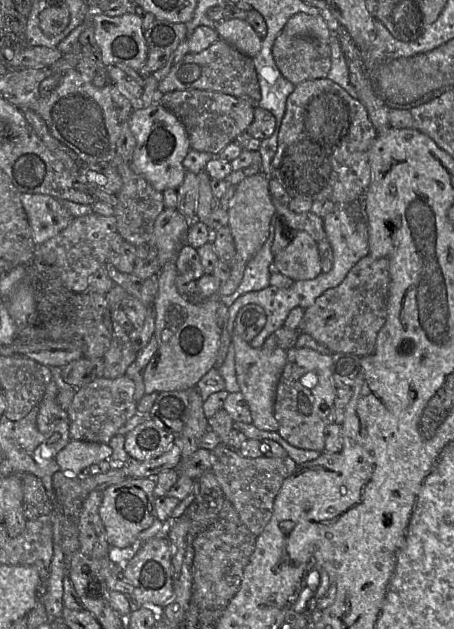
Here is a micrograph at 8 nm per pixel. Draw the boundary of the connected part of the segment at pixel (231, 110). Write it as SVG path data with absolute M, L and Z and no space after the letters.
M173 91L158 96L157 101L184 126L191 149L212 155L218 155L240 134L245 133L254 118L255 108L248 102L214 91Z

